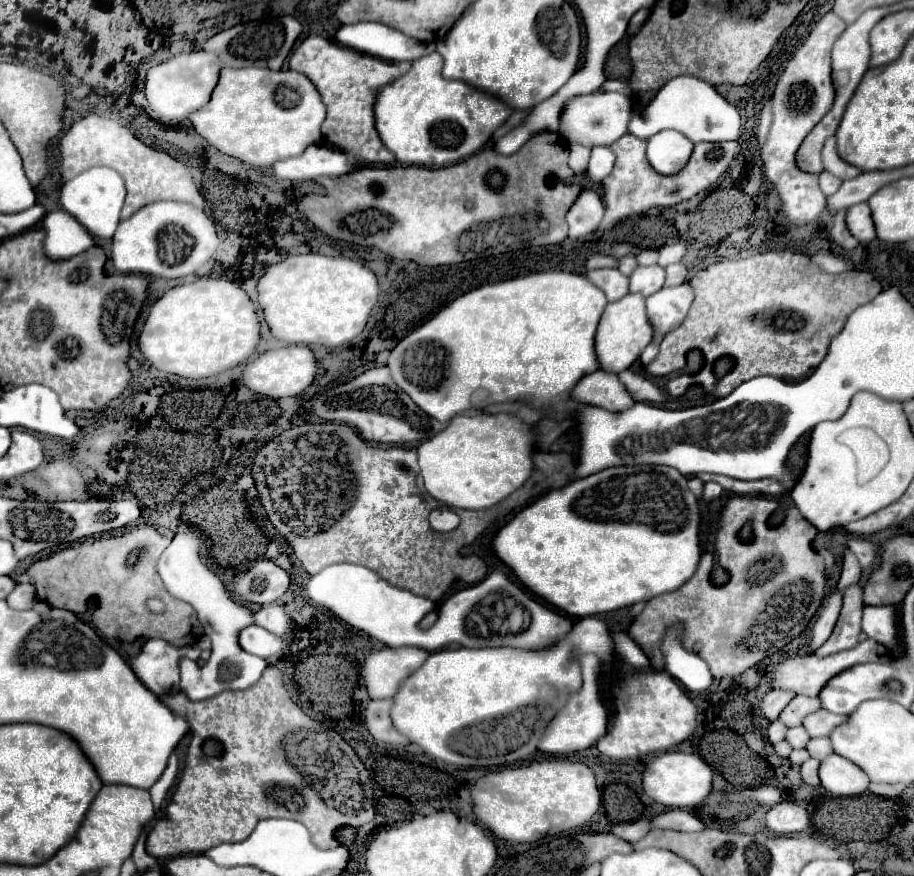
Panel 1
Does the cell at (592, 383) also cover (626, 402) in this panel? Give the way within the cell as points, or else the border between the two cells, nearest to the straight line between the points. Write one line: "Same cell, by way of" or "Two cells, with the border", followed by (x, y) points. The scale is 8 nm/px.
Same cell, by way of (613, 387)

